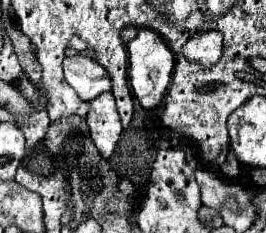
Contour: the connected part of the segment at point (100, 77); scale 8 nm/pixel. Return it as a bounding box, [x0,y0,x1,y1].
[64,55,112,101]

